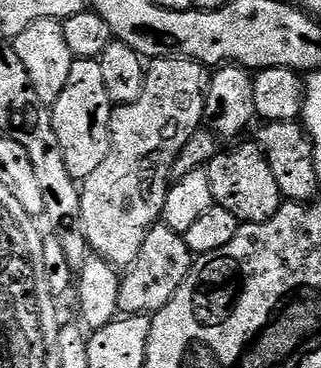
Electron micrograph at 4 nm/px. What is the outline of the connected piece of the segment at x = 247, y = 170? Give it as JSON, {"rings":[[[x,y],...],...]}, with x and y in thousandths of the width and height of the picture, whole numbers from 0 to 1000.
{"rings":[[[776,389],[713,416],[676,413],[642,457],[664,549],[717,573],[717,584],[729,584],[751,606],[816,606],[872,571],[879,538],[866,519],[866,486],[854,486],[854,465],[841,465],[841,443],[807,394]]]}

